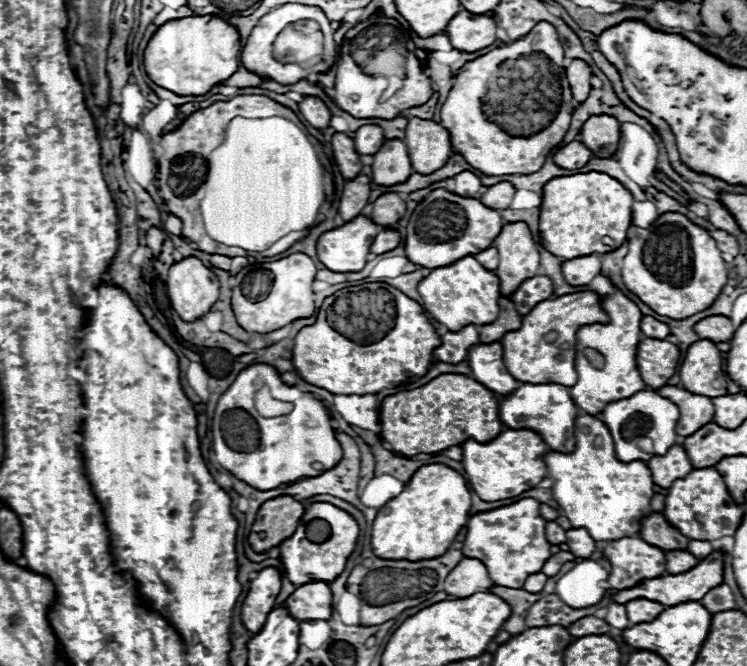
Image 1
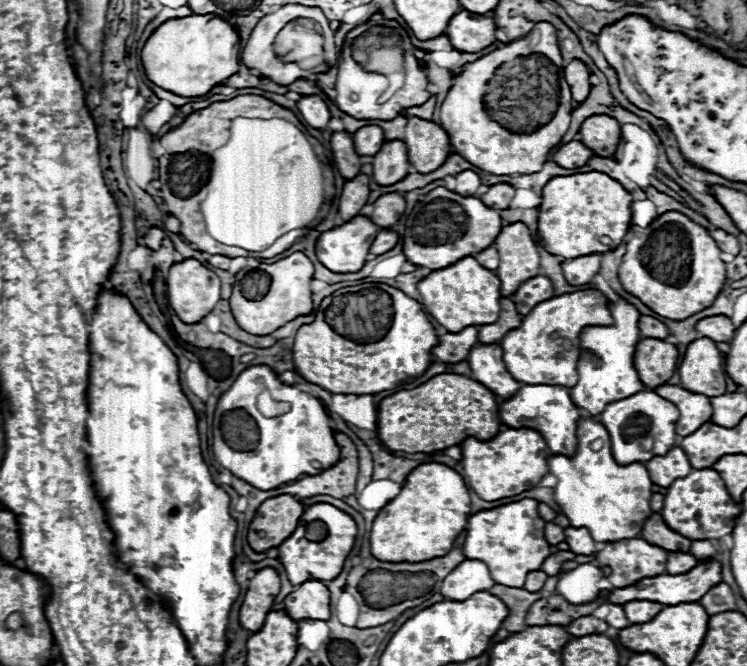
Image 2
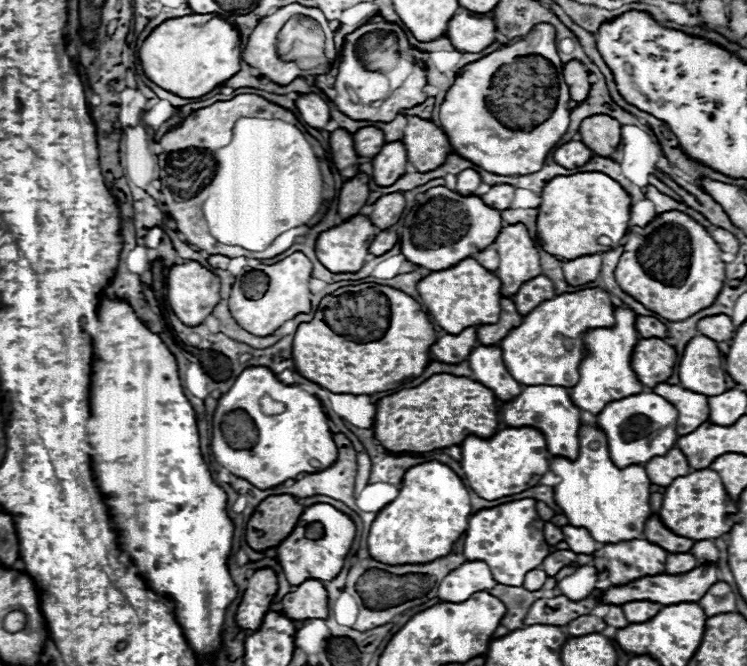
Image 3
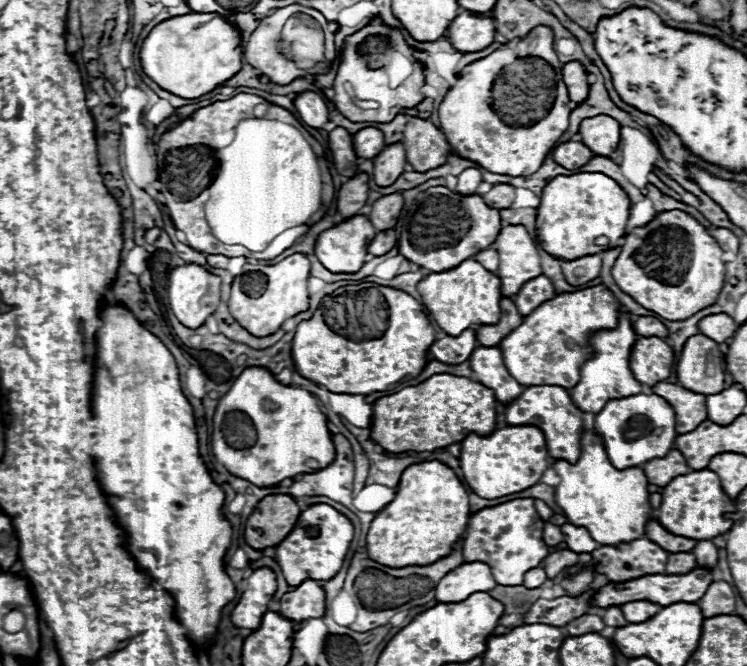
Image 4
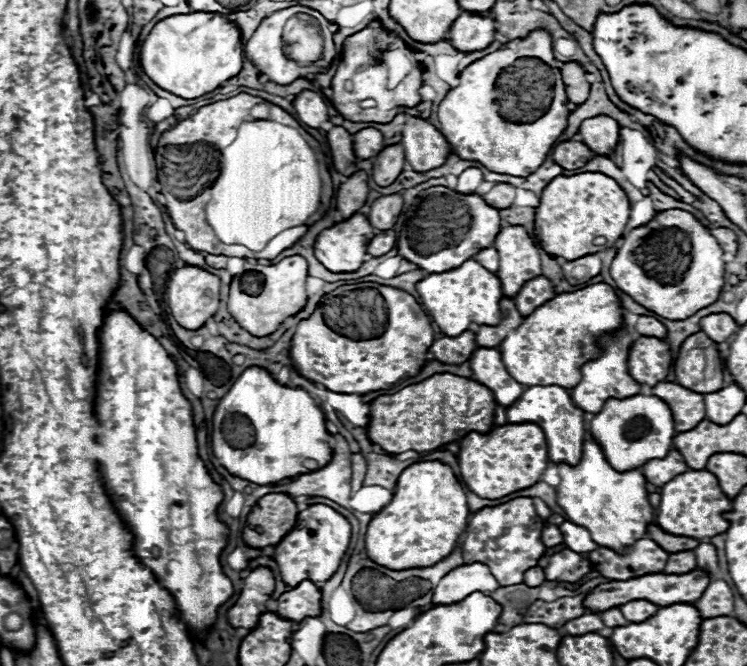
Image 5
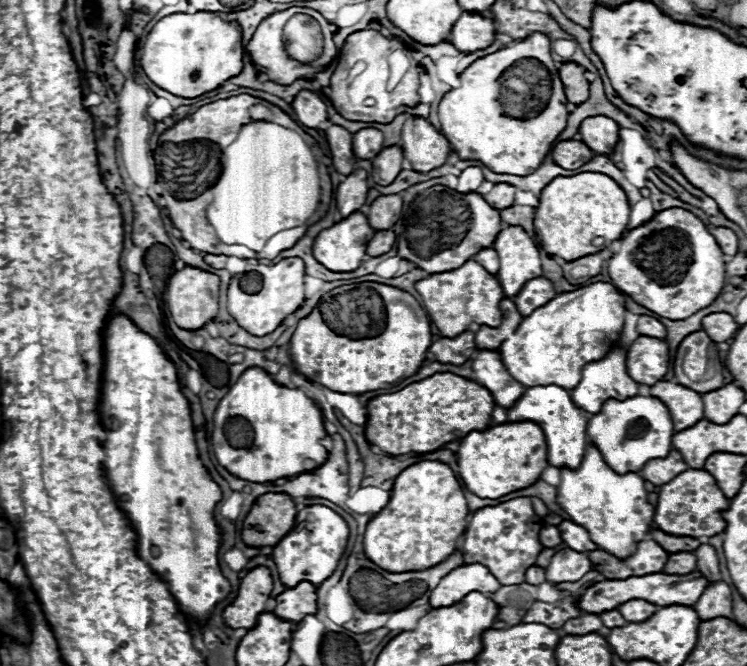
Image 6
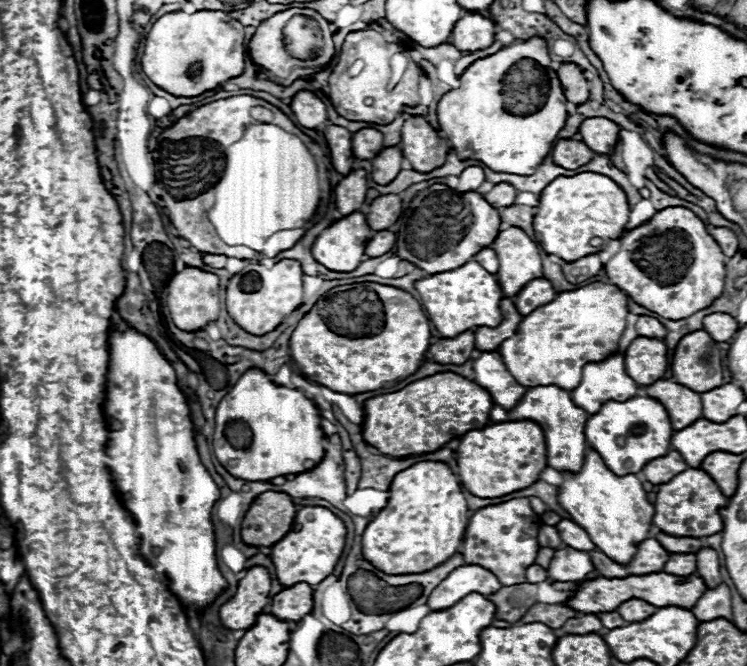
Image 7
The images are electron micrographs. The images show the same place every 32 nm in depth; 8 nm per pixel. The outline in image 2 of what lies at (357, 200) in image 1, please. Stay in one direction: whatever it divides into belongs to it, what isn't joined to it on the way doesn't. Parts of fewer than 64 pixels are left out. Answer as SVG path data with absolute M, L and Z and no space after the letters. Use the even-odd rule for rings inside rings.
M358 174L356 178L352 178L344 184L344 190L340 196L340 206L338 206L338 212L344 220L352 220L354 216L360 214L360 208L366 204L368 194L370 194L368 182L370 182L370 178L366 174Z

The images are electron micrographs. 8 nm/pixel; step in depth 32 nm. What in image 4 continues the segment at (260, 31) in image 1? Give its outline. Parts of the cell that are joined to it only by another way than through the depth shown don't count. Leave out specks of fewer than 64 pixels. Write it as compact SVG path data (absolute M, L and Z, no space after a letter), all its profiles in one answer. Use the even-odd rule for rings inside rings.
M292 4L292 6L286 6L286 8L280 8L280 10L276 10L272 16L266 16L266 18L262 18L260 20L260 24L256 26L256 30L252 32L252 36L250 36L250 40L248 40L248 44L246 44L246 48L244 48L244 60L250 64L250 66L254 66L254 68L258 68L264 76L268 76L272 82L280 82L280 86L286 86L288 82L292 82L292 80L296 80L296 78L302 78L302 76L308 76L308 74L322 74L322 66L318 66L318 68L310 68L310 70L300 70L293 61L286 60L280 50L278 50L278 42L280 42L280 32L286 20L292 16L292 14L312 14L312 18L316 18L320 26L322 26L322 30L325 36L325 51L324 55L326 58L326 64L330 64L334 58L336 58L336 48L334 48L334 32L330 32L328 30L328 20L322 16L322 12L318 12L318 10L314 10L314 8L306 8L306 6L300 6L300 4Z

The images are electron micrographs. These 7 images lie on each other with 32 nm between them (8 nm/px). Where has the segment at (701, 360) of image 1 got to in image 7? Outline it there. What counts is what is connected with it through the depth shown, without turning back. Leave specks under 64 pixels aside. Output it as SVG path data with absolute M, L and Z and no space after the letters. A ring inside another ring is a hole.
M704 332L686 334L674 352L674 380L694 392L708 392L722 384L722 358L718 344Z

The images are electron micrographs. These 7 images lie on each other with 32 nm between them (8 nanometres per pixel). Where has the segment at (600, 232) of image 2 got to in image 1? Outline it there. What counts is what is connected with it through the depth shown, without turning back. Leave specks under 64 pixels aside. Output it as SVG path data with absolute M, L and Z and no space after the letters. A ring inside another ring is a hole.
M586 172L574 176L552 178L542 192L540 204L540 236L542 246L564 260L578 256L604 254L614 248L602 244L602 236L610 236L618 244L626 240L632 222L632 194L612 176L604 172Z

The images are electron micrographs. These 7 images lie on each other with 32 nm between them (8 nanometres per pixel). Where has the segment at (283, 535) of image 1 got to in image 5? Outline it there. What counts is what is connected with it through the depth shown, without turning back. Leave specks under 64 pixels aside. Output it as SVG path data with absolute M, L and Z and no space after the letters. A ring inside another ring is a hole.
M266 494L246 518L244 542L252 548L276 546L296 524L298 506L288 494Z

